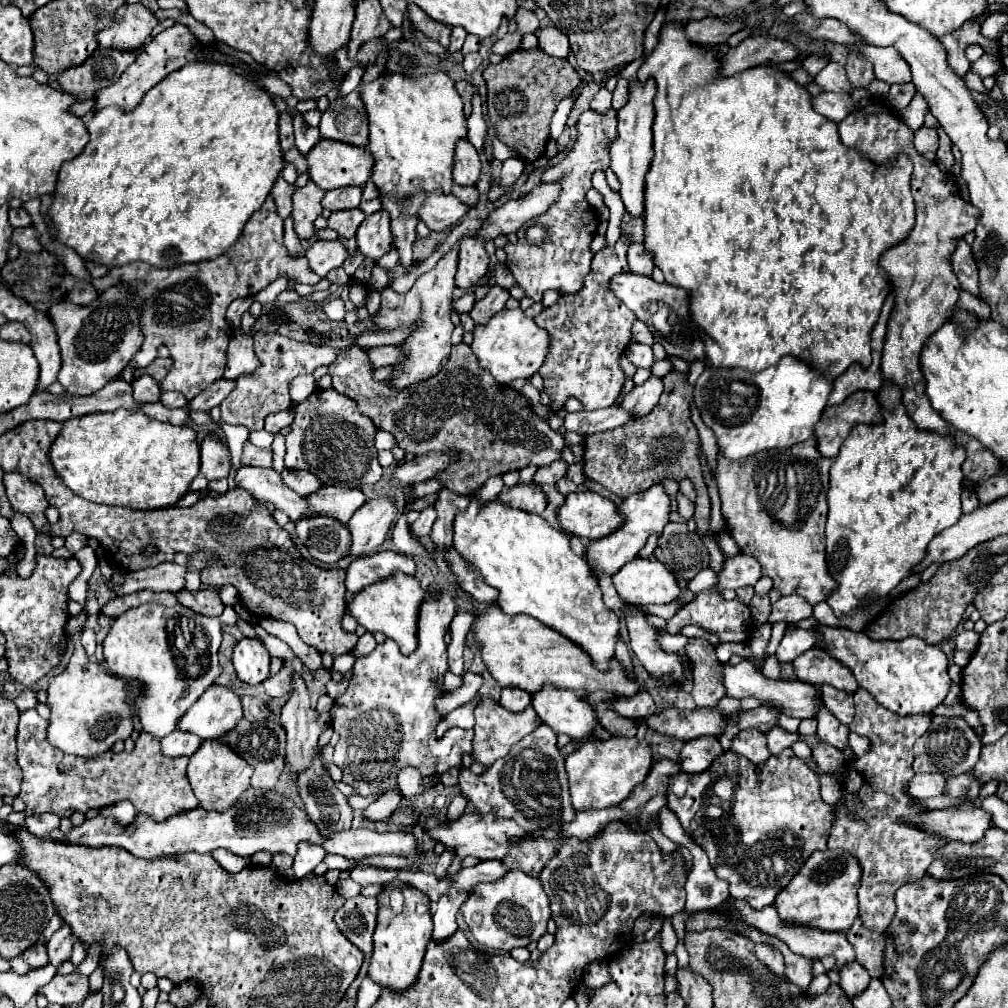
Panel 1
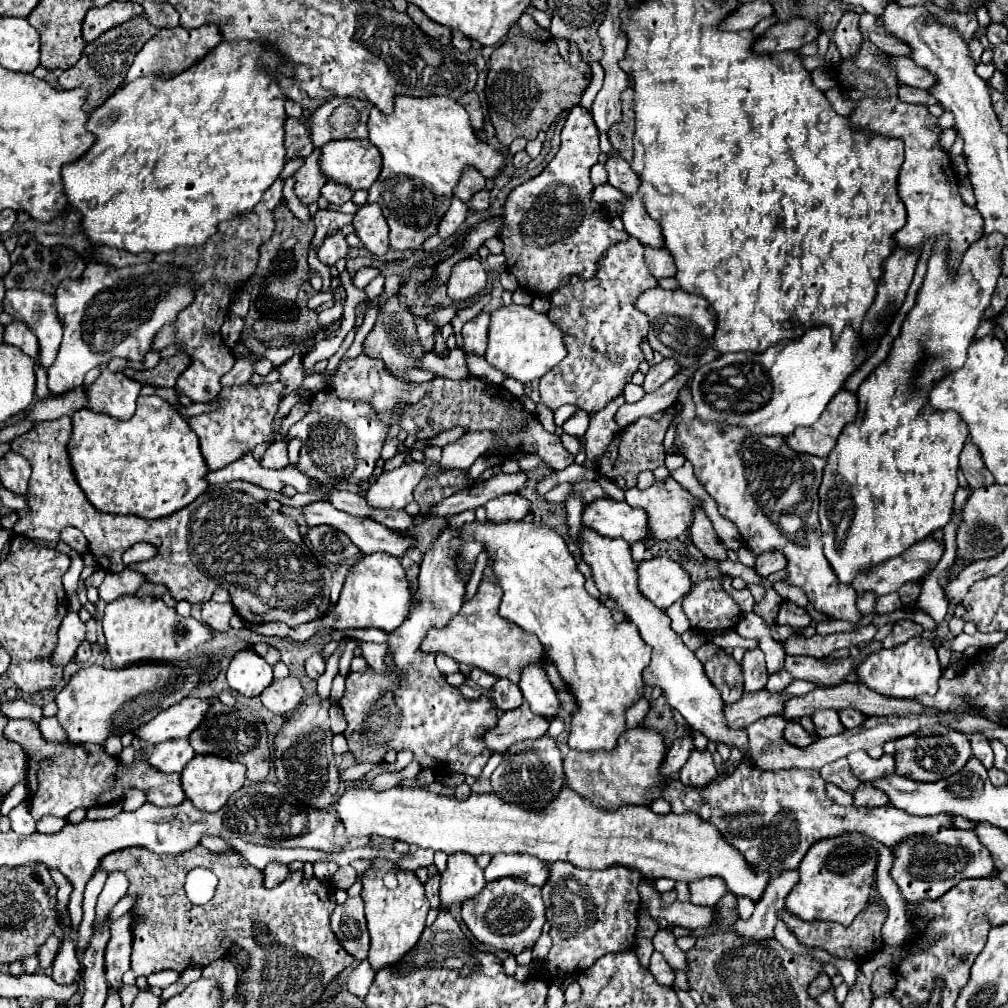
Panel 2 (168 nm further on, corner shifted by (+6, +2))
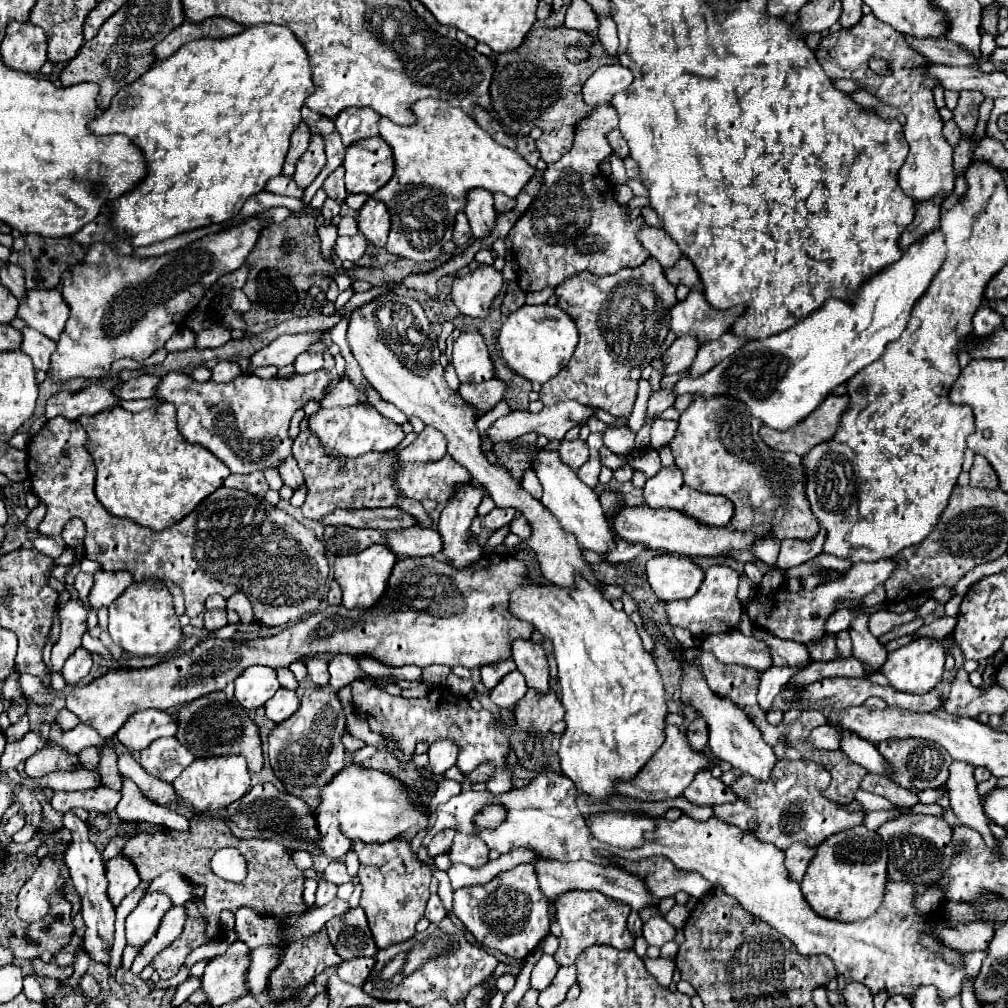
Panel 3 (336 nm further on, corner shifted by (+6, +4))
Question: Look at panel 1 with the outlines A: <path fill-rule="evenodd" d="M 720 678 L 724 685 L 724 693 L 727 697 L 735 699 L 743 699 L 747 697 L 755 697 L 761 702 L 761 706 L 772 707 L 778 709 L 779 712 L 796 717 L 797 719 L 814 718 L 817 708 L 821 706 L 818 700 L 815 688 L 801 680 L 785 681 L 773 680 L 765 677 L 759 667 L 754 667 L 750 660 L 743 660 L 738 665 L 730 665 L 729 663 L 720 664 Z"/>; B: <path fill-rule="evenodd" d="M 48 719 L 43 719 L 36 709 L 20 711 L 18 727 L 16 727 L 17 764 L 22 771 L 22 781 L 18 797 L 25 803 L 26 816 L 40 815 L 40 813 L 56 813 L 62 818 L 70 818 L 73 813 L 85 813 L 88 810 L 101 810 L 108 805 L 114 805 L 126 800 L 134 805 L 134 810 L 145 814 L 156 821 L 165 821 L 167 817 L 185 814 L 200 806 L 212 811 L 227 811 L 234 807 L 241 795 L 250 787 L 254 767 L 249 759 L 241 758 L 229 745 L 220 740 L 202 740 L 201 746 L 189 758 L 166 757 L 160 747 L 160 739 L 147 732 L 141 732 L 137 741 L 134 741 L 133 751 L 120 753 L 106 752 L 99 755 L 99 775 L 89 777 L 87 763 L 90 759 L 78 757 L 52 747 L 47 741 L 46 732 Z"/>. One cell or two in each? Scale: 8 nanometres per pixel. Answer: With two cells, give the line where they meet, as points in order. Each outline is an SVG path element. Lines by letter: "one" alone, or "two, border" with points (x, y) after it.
A: one
B: two, border (189, 758), (185, 770), (186, 777), (199, 805)

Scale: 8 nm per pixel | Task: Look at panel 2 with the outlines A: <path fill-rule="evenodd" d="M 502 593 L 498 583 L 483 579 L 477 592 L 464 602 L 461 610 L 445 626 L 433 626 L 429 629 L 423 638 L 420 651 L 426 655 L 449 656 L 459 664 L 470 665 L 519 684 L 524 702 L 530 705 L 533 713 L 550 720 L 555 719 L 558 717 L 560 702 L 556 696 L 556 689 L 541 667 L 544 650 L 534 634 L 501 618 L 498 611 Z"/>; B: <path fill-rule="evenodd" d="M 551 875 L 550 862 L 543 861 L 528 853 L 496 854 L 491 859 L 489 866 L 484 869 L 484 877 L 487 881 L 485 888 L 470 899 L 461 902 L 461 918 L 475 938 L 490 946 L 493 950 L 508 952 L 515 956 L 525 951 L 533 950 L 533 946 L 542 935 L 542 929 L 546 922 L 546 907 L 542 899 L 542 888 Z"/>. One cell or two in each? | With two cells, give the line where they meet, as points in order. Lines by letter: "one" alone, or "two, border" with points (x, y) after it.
A: two, border (540, 664), (538, 662), (528, 663), (520, 671), (518, 683)
B: two, border (487, 882), (494, 878), (508, 875), (517, 876), (541, 888)

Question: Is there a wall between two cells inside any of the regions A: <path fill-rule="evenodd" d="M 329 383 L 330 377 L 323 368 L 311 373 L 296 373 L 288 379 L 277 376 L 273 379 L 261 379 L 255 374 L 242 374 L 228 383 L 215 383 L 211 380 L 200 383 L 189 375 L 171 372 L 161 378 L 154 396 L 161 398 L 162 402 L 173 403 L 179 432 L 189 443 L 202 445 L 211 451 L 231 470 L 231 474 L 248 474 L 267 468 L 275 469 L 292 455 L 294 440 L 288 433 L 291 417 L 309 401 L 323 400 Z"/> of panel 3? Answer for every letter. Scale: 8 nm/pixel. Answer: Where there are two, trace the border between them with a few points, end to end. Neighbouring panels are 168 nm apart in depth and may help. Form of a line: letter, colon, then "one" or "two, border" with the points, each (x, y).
A: one

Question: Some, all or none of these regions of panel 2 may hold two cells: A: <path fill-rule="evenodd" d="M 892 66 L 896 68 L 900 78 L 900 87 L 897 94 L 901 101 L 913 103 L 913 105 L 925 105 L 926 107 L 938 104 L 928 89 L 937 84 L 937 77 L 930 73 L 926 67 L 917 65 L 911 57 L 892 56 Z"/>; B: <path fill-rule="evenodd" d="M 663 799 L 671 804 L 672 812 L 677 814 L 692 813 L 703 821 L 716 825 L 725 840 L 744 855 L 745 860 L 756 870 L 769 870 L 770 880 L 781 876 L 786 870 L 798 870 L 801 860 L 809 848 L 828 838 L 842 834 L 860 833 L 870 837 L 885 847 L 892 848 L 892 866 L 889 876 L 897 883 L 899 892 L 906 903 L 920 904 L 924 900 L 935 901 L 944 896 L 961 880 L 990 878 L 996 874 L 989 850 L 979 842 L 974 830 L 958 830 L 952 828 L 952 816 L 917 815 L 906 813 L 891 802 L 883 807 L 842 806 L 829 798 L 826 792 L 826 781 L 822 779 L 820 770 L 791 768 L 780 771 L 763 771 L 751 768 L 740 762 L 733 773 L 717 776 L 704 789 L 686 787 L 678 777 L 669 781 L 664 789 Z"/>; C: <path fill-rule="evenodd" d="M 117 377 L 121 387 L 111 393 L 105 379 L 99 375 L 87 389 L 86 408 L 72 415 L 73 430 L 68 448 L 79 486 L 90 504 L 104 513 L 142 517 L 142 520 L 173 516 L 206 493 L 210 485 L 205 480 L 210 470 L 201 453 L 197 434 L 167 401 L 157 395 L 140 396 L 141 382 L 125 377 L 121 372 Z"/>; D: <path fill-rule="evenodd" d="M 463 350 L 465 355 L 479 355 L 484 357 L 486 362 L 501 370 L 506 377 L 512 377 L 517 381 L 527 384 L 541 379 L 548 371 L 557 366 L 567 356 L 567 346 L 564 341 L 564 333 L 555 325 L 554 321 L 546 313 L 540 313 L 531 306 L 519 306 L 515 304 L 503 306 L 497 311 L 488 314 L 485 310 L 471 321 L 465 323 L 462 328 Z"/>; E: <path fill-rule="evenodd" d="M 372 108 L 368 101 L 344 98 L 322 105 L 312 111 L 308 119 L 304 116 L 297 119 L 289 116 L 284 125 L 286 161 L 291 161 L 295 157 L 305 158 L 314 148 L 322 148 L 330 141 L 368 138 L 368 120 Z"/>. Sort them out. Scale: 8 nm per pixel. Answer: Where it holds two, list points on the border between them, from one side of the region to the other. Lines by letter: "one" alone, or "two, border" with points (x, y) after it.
A: two, border (900, 84), (907, 84), (927, 90)
B: two, border (951, 828), (945, 825), (934, 833), (917, 833), (911, 836), (904, 836), (891, 847)
C: two, border (139, 395), (135, 401), (135, 410), (125, 419), (85, 408)
D: two, border (490, 314), (487, 335), (484, 356)
E: two, border (300, 118), (307, 126), (314, 147)

